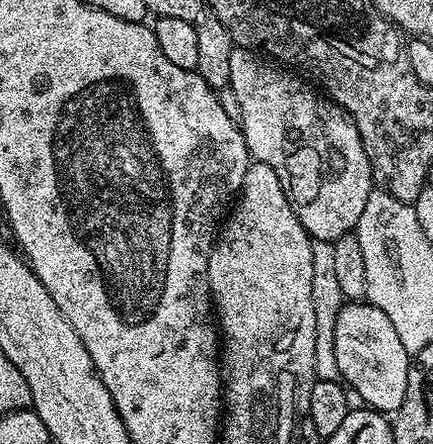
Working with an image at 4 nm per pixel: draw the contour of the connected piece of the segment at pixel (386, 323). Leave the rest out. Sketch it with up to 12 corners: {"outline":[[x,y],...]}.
{"outline":[[364,300],[335,319],[340,380],[396,414],[411,355]]}

